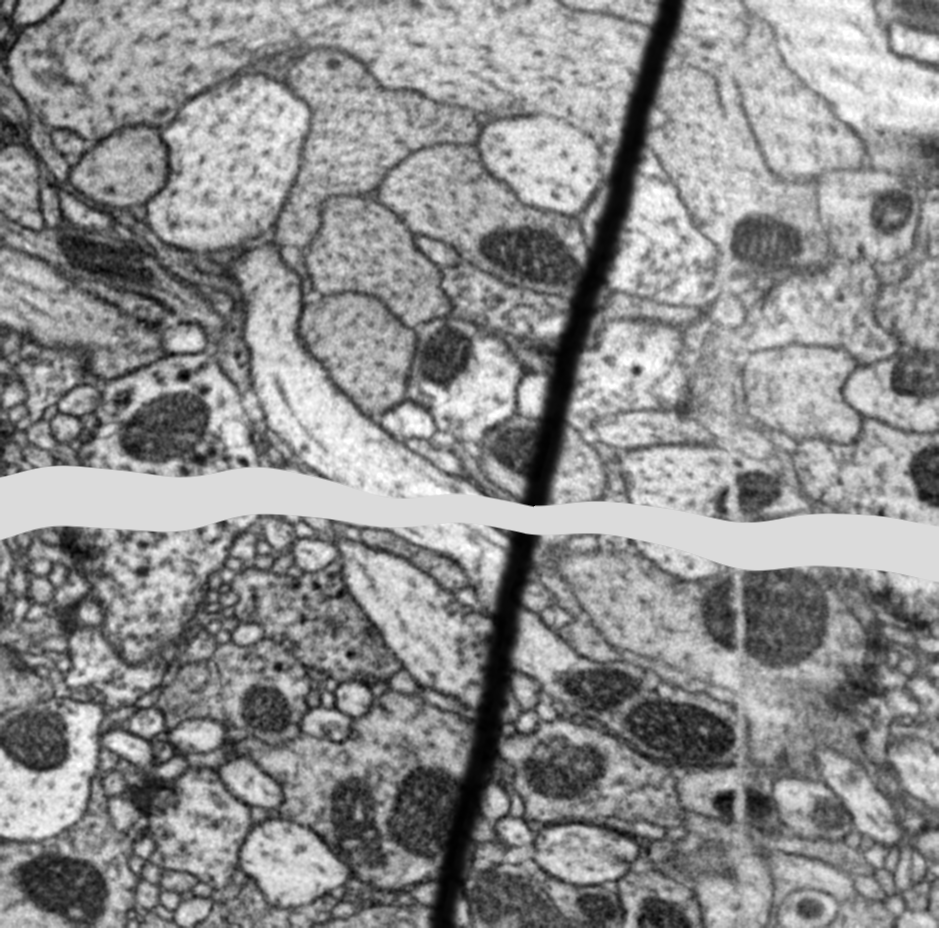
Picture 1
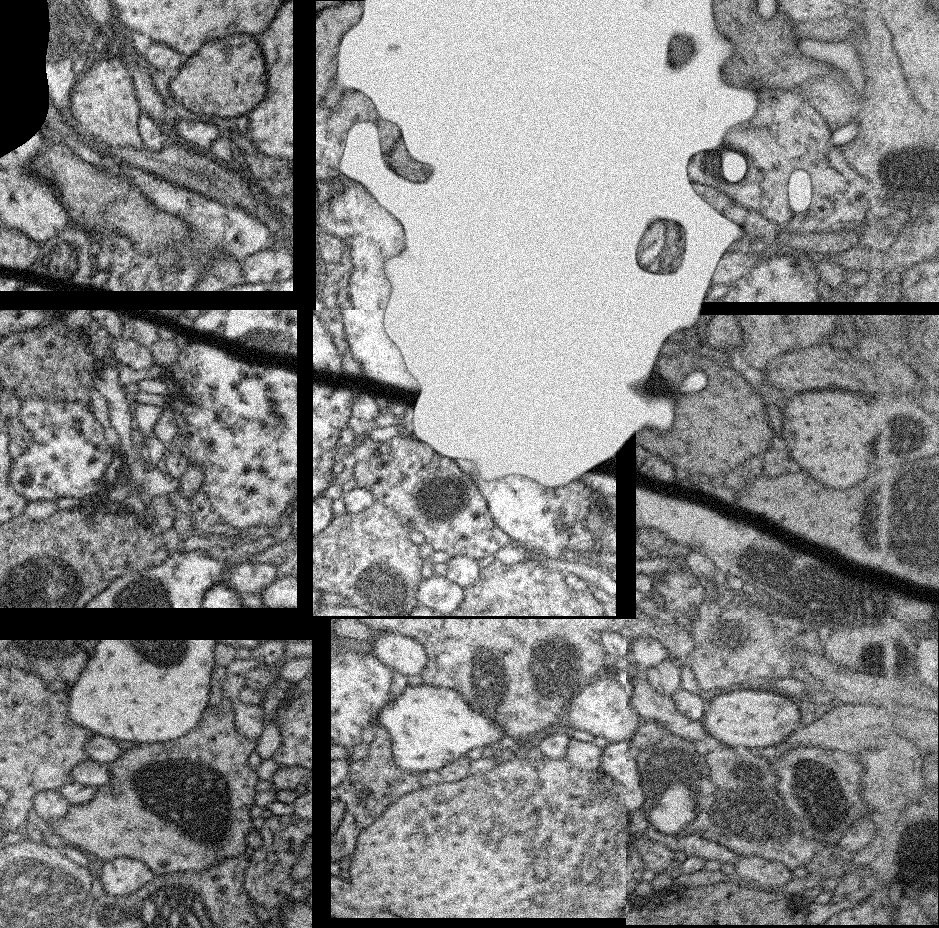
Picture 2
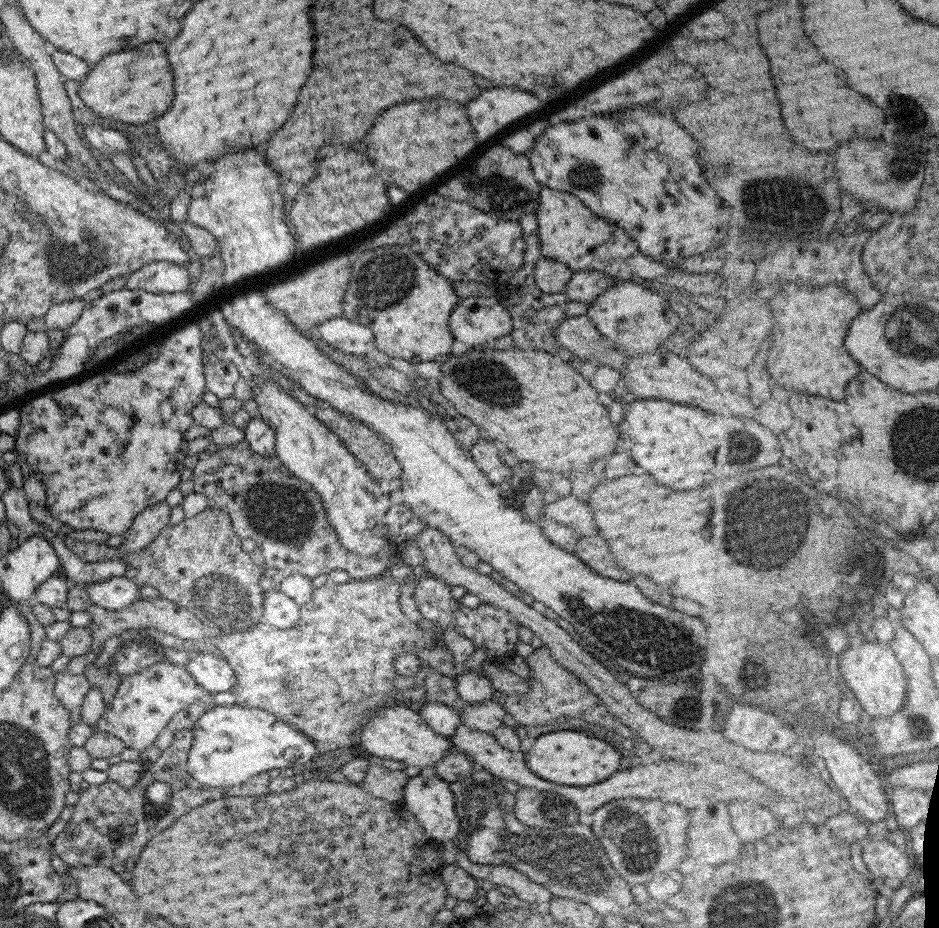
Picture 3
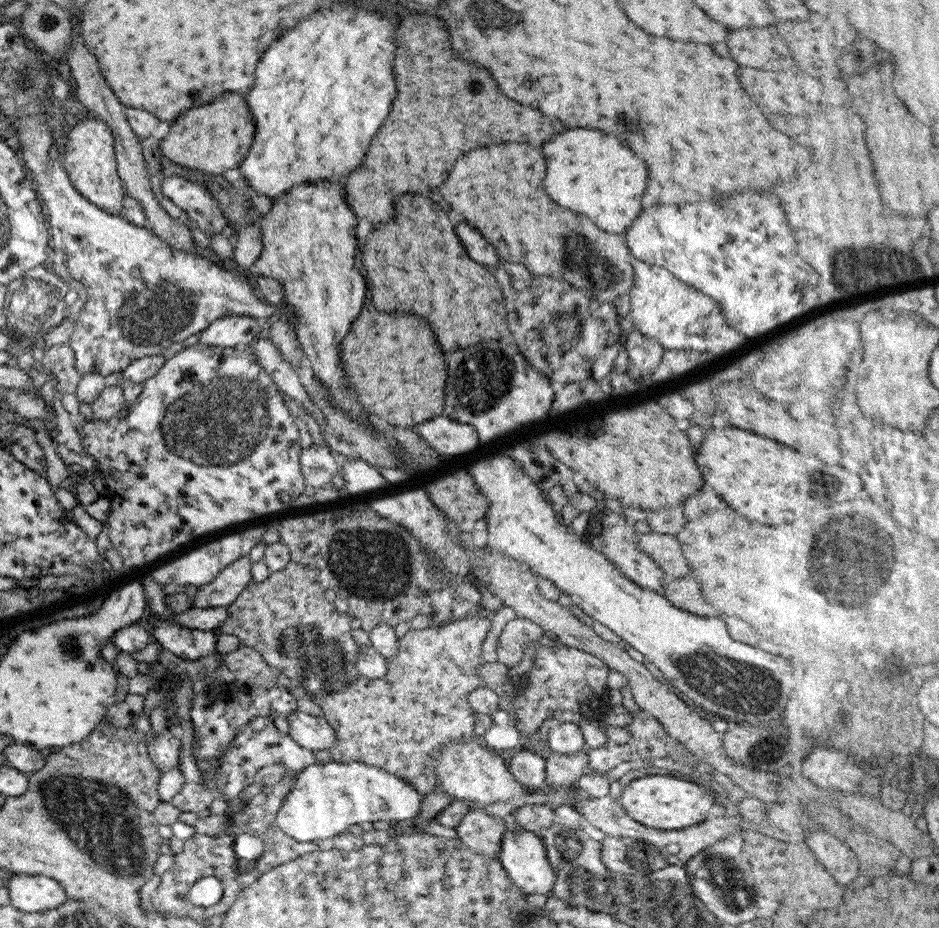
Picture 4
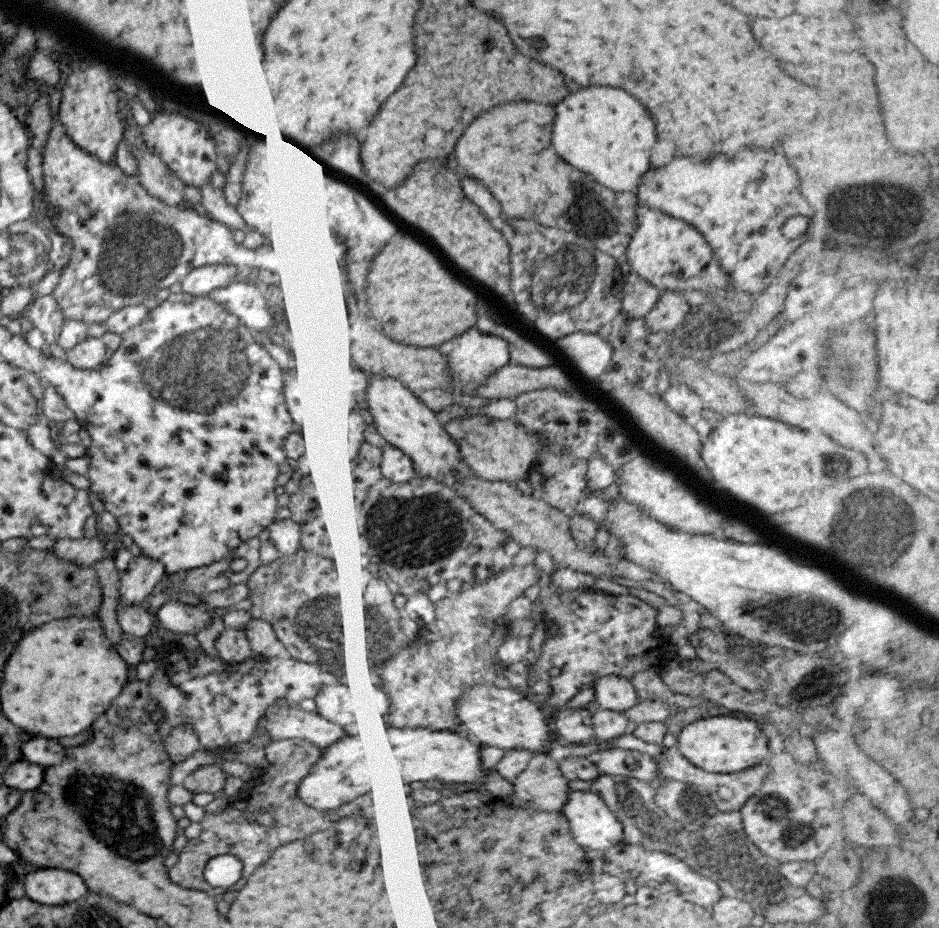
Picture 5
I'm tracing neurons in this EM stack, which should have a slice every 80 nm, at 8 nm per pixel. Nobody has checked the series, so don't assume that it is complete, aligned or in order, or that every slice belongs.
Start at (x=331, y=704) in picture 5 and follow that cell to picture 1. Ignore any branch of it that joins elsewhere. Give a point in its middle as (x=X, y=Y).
(x=246, y=782)

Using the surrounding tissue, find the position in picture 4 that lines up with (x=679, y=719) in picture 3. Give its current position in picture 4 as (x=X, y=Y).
(x=767, y=762)

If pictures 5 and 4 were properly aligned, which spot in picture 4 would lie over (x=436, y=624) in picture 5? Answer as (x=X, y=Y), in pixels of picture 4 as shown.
(x=402, y=663)

